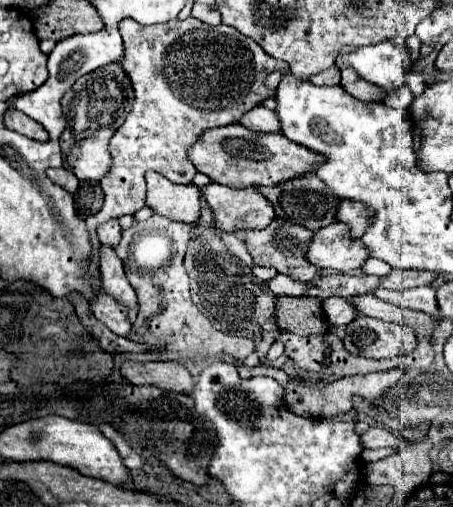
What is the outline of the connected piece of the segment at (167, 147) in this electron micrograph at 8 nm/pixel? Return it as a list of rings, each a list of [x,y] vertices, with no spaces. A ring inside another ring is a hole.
[[[124,18],[120,22],[120,34],[124,40],[122,68],[130,76],[130,82],[134,88],[134,104],[124,124],[110,138],[110,154],[114,162],[110,172],[100,182],[104,190],[104,206],[98,214],[86,218],[86,226],[88,226],[90,242],[92,242],[90,284],[96,294],[102,290],[100,286],[100,246],[102,244],[96,236],[96,226],[102,222],[108,222],[110,218],[118,218],[122,214],[136,214],[144,206],[144,196],[146,196],[144,174],[148,170],[154,170],[166,176],[174,184],[190,184],[192,178],[196,176],[196,168],[186,158],[186,150],[200,136],[200,132],[204,132],[206,128],[236,124],[242,118],[242,114],[246,114],[254,106],[260,106],[264,100],[274,98],[276,90],[270,90],[266,86],[266,76],[274,70],[282,74],[288,72],[288,66],[284,62],[270,58],[252,38],[246,38],[244,34],[240,34],[238,30],[226,24],[210,26],[210,24],[198,22],[196,18],[188,18],[188,20],[174,18],[164,24],[142,26],[134,22],[132,18]]]

